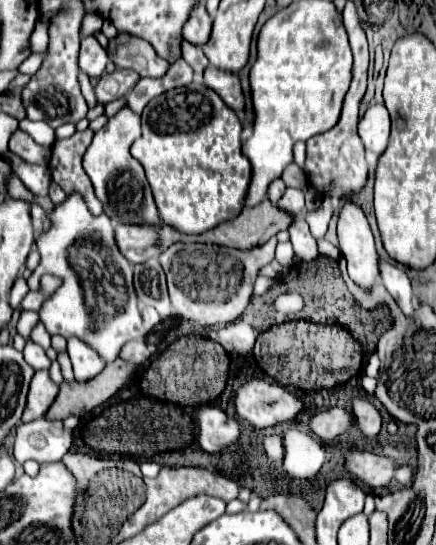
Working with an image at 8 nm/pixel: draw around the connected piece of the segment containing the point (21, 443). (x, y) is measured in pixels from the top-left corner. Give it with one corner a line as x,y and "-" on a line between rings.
36,419
30,423
22,423
16,429
16,461
24,463
34,459
38,463
44,461
60,461
64,453
70,451
74,443
72,431
68,431
62,421

